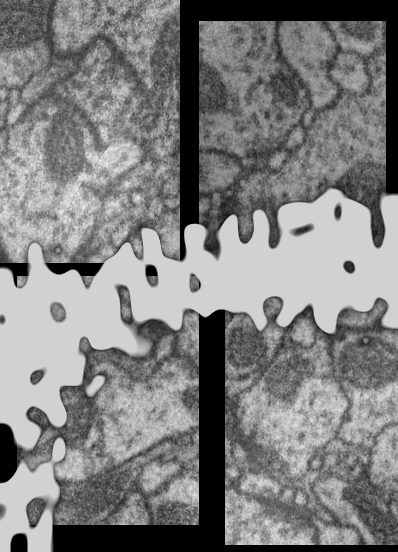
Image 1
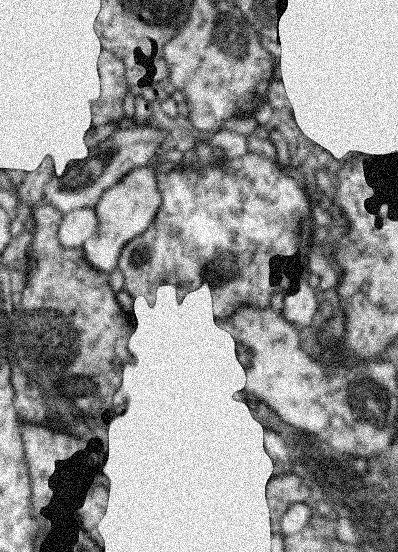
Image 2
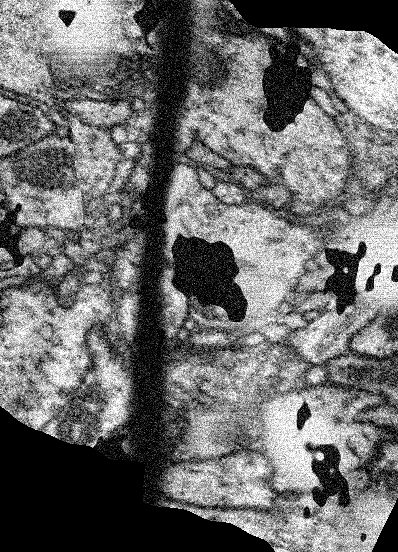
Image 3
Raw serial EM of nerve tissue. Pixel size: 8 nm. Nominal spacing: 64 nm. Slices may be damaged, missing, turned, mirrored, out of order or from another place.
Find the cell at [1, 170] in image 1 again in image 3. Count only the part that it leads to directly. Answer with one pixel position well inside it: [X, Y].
[218, 88]

